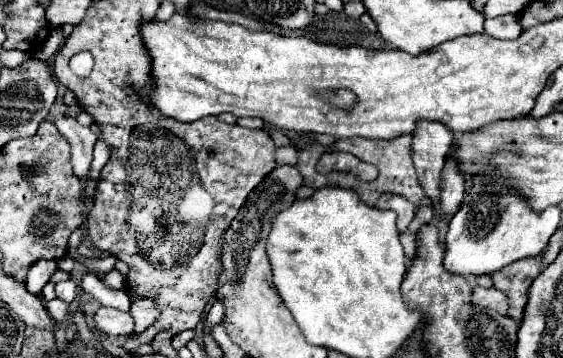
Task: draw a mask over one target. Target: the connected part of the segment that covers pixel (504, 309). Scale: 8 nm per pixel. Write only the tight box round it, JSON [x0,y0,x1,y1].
[471,286,509,314]

